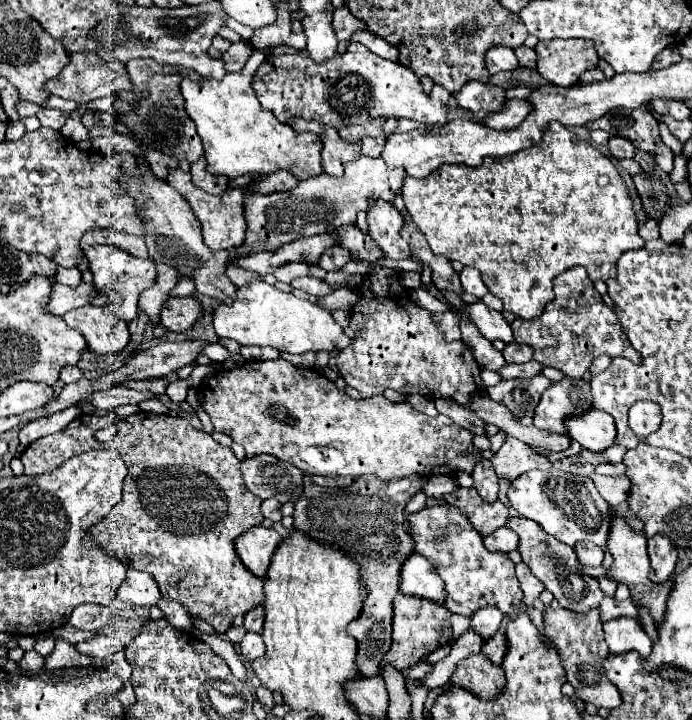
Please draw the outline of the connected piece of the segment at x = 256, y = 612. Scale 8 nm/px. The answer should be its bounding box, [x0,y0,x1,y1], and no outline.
[245,606,265,634]

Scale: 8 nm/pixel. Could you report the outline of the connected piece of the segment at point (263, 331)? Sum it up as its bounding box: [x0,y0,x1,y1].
[213,280,353,354]

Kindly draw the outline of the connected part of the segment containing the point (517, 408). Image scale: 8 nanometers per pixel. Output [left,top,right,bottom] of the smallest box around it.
[487,376,552,416]

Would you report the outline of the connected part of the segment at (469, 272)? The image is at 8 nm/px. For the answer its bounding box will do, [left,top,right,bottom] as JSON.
[459,266,487,298]

